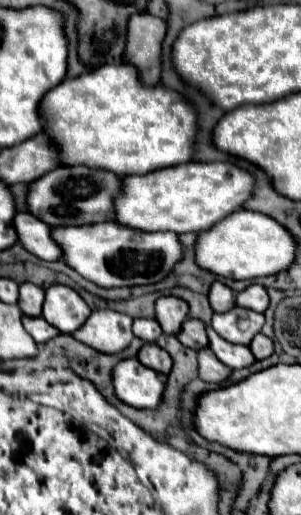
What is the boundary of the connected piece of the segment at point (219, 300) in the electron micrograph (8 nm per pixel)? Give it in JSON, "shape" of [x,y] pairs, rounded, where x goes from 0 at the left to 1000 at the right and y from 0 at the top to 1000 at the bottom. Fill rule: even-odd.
{"shape":[[[708,548],[694,563],[694,586],[714,606],[748,606],[781,594],[781,567],[741,548]]]}

